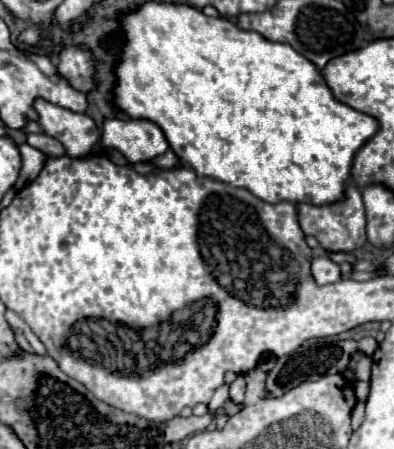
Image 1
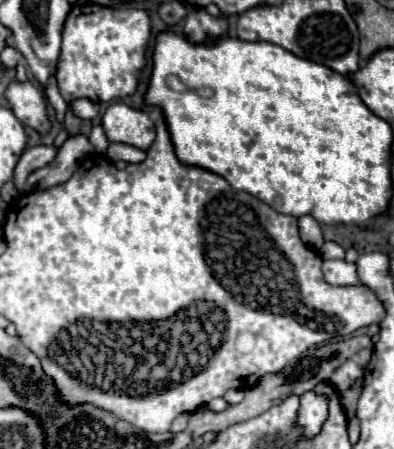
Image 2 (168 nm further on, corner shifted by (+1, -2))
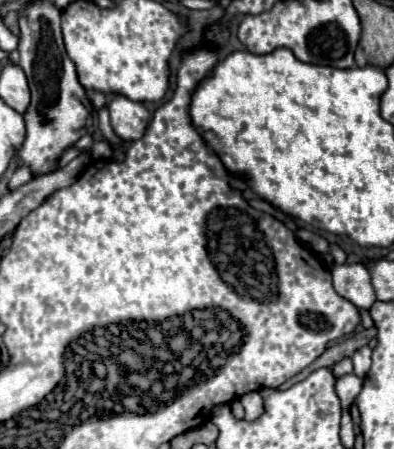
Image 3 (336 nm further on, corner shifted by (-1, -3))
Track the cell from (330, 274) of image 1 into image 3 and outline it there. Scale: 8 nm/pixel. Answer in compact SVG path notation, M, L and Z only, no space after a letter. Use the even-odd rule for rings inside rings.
M335 263L331 267L335 291L355 303L359 309L369 309L375 301L375 289L371 285L369 269L363 263Z

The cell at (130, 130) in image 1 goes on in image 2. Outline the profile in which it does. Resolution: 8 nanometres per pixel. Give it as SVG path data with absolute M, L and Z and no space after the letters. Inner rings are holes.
M113 102L105 110L101 124L109 142L123 142L147 150L155 140L155 124L151 116L123 102Z

